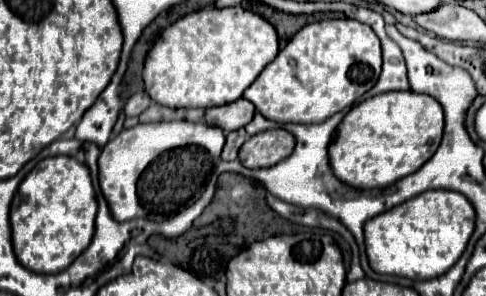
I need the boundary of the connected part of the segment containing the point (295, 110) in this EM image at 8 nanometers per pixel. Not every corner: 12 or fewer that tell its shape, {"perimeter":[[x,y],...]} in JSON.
{"perimeter":[[355,19],[293,35],[243,97],[321,123],[377,83],[381,41]]}

